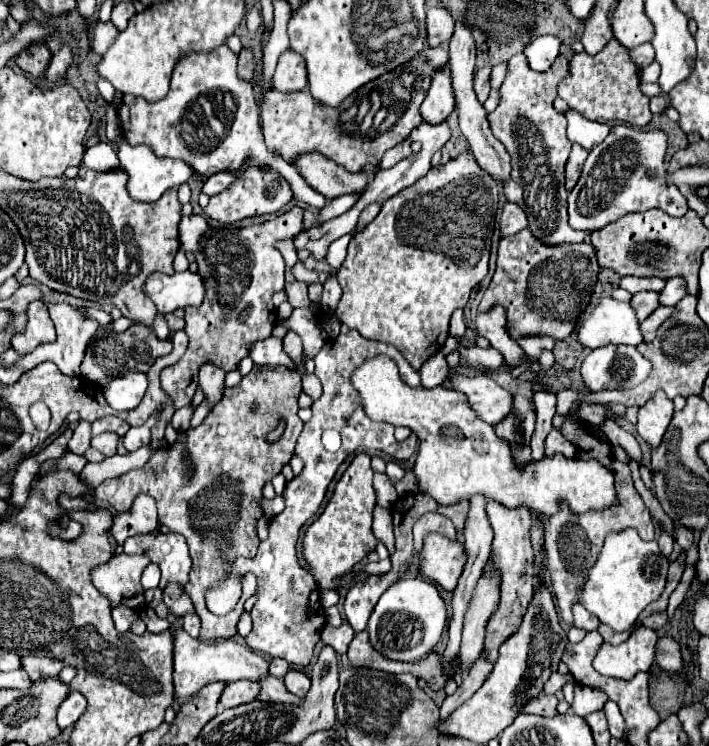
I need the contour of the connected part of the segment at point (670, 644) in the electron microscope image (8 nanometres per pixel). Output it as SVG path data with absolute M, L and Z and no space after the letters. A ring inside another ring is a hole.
M667 635L659 637L657 647L655 647L655 663L661 669L665 669L667 673L679 673L681 671L681 667L683 667L681 649L671 637L667 637Z

